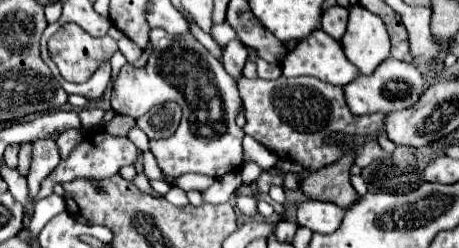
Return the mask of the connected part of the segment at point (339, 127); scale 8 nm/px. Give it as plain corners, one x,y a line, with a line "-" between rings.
311,76
299,78
277,78
277,80
247,80
237,82
239,94
245,104
245,134
253,136
267,150
271,150
281,160
293,160
307,168
307,172
317,172
319,168
337,162
343,156
343,142
327,142
331,134
341,136
373,136
383,128
385,114
375,112
367,116
355,116
349,112
343,88
325,84

